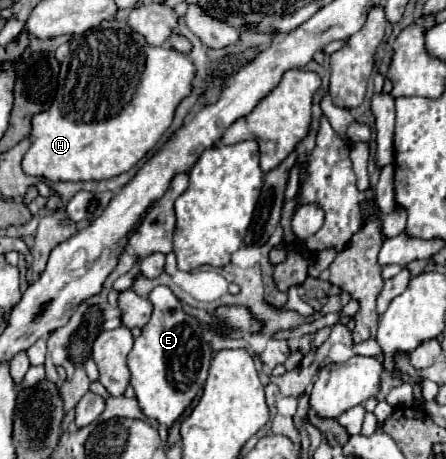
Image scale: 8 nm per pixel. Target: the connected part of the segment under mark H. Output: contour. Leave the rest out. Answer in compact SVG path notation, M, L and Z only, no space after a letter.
M106 20L70 40L70 54L62 68L62 82L52 106L32 118L32 144L22 158L22 170L50 182L106 180L128 172L162 138L174 118L178 102L190 94L196 68L174 48L150 46L126 22Z

